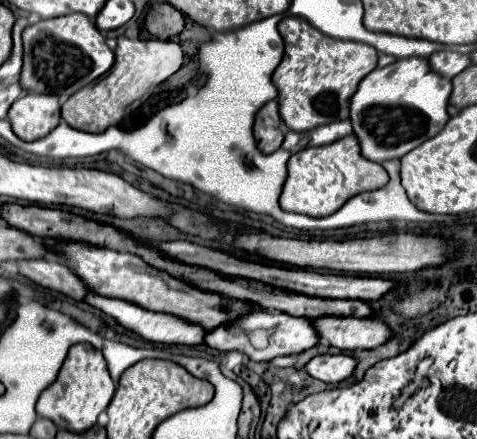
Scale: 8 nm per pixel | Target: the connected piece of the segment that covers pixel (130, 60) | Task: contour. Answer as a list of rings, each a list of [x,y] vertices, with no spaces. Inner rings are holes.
[[[126,36],[118,38],[116,46],[116,62],[100,80],[94,84],[88,84],[86,88],[72,94],[64,106],[62,106],[62,118],[78,130],[84,132],[102,132],[110,126],[116,126],[124,118],[126,106],[130,106],[134,100],[144,96],[144,92],[150,88],[150,84],[158,82],[162,84],[166,78],[170,78],[184,62],[184,54],[180,44],[172,40],[132,40]]]

